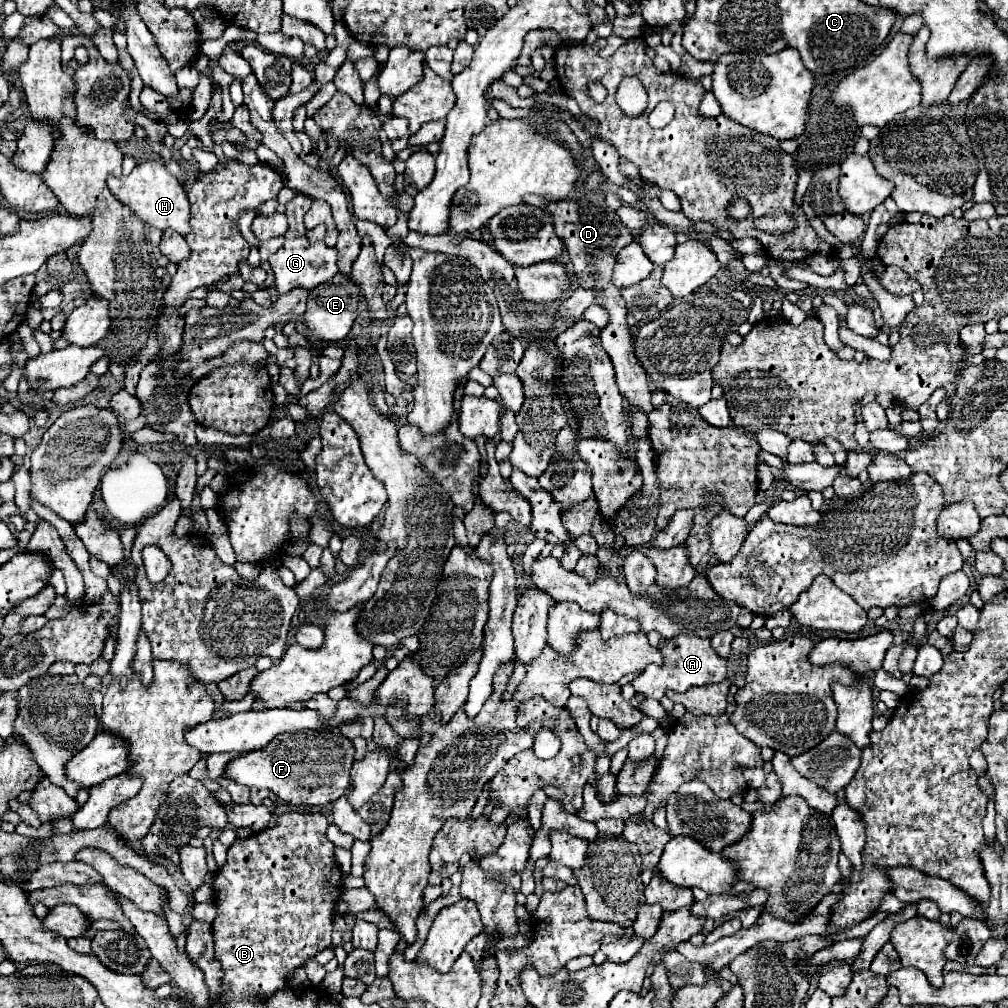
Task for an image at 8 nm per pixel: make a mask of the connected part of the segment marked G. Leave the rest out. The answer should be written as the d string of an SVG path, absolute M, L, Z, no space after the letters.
M300 237L300 239L286 239L284 245L274 253L270 255L268 263L272 265L272 271L276 275L276 289L280 295L292 291L292 289L314 289L318 287L320 283L324 281L330 281L332 275L338 273L338 267L336 267L336 255L338 251L328 247L326 243L308 243L306 237Z

